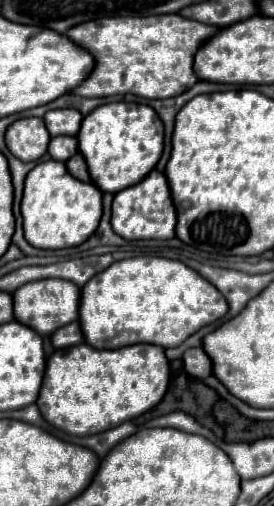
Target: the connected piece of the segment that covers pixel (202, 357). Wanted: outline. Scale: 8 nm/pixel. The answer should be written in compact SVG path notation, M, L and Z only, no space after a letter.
M189 348L183 354L183 364L185 364L187 374L191 374L193 378L205 380L207 376L213 374L213 362L203 348Z

